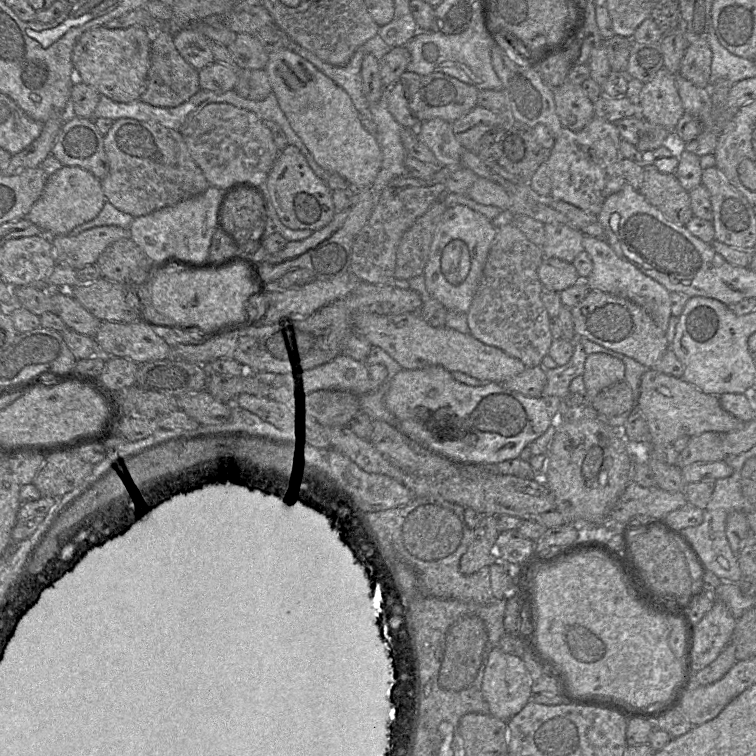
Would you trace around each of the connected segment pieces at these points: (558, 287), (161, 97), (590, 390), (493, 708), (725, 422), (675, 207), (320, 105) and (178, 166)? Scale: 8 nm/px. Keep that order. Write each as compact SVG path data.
M543 257L538 277L544 287L557 293L581 280L572 263L554 257Z
M169 29L160 30L152 36L150 68L140 100L155 107L179 106L200 90L199 71L187 63L177 51L174 45L174 34L175 32Z
M604 353L587 355L584 363L583 380L585 399L590 404L602 390L624 380L623 362Z
M499 646L495 647L485 667L482 693L492 716L508 721L519 713L532 700L531 676L523 659L516 654L504 652Z
M648 369L641 377L635 405L643 414L651 435L651 445L672 444L679 437L693 437L704 432L727 434L743 428L740 421L725 411L716 395L707 395L682 378Z
M650 162L642 164L643 179L638 191L654 207L656 207L664 217L676 224L686 225L693 217L689 191L680 184L674 173L663 173Z
M290 49L271 52L265 71L269 76L272 92L277 98L279 107L315 162L323 169L341 175L355 190L370 187L380 169L382 153L375 135L363 126L360 114L347 92Z
M115 120L104 135L103 144L108 173L100 183L106 201L134 218L198 195L210 185L191 157L180 131L157 122Z

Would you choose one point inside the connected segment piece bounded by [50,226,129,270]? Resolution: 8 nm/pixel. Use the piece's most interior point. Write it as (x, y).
(79, 251)

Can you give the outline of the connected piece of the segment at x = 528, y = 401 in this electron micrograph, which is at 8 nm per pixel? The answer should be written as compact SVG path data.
M439 365L428 366L422 369L402 369L398 372L390 381L389 389L385 395L386 408L397 418L397 429L406 435L412 441L420 444L421 446L440 454L456 463L470 463L470 464L488 464L499 463L506 460L512 460L519 457L522 449L535 441L541 436L550 425L554 425L558 419L559 406L561 399L556 396L539 396L528 397L521 395L517 392L513 392L501 385L502 383L487 382L482 386L469 386L455 380L452 376L452 372L446 370Z

